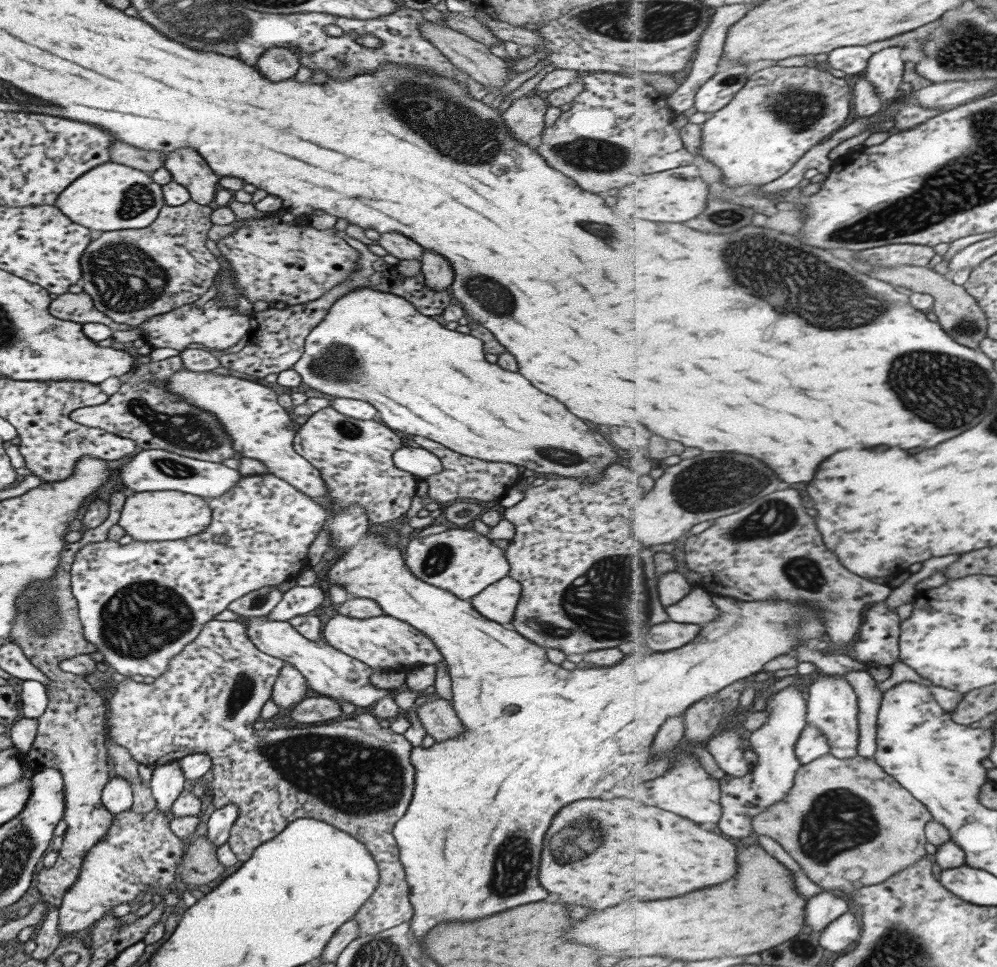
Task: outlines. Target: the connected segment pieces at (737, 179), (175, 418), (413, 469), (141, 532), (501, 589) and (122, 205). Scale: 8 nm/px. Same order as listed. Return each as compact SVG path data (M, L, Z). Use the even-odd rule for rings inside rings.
M805 64L795 67L774 65L766 69L761 69L750 76L748 83L743 86L725 108L709 115L707 120L701 124L703 127L703 144L700 154L705 160L710 161L721 170L721 179L730 188L743 184L753 184L756 188L768 185L770 182L781 178L787 172L791 171L795 167L795 164L805 156L805 153L809 153L811 149L827 140L827 136L832 136L833 132L837 132L837 130L845 127L845 124L849 124L847 120L849 120L849 114L851 114L851 100L853 100L853 88L849 86L849 82L842 78L835 78L829 71L819 68L817 65Z
M179 355L159 362L139 364L135 373L124 378L119 390L109 396L107 401L73 410L69 414L69 420L85 427L97 428L105 433L131 439L141 450L164 450L187 458L214 463L220 463L225 458L234 458L235 451L231 439L223 432L219 422L211 418L211 414L163 390L171 374L181 369L183 366ZM145 374L151 374L153 380L143 382Z
M401 447L393 451L393 464L397 469L415 475L420 479L441 472L440 460L431 452L419 447Z
M139 492L130 494L122 504L116 522L133 541L157 542L184 539L205 529L210 523L210 508L206 500L179 492Z
M505 576L469 599L470 605L487 620L507 626L519 600L521 585Z
M112 160L94 166L68 184L55 199L54 205L66 215L71 222L88 228L91 232L118 231L125 229L141 229L149 226L164 205L161 186L151 180L148 173L114 163Z

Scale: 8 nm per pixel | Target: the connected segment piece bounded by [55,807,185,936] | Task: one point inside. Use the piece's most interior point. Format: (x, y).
(139, 850)

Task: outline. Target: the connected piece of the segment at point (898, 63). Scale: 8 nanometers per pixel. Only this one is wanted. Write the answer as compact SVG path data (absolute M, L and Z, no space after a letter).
M892 46L873 53L863 72L863 76L876 86L878 97L883 100L894 98L901 92L899 86L903 84L906 61L902 57L904 49Z

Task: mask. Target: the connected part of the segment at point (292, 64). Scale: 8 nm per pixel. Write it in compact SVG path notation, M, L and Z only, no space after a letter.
M287 47L265 49L257 60L257 68L271 82L285 80L295 76L300 66L299 57L300 52L297 49Z

